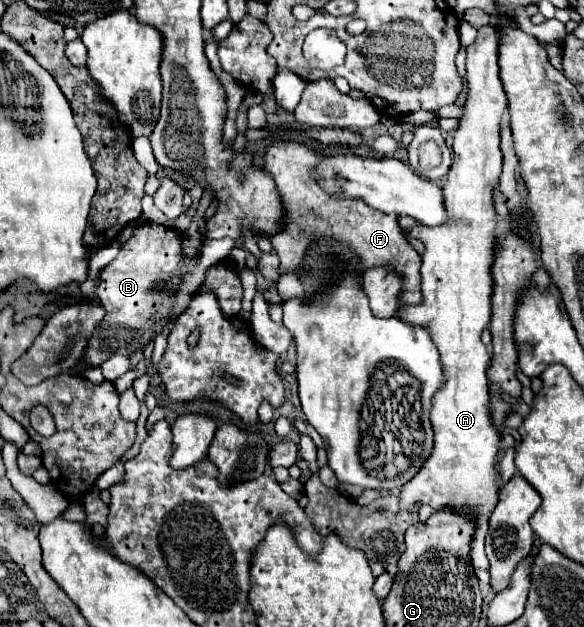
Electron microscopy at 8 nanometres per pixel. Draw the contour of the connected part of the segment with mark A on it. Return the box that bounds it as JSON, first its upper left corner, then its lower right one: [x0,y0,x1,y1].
[398,24,508,586]

